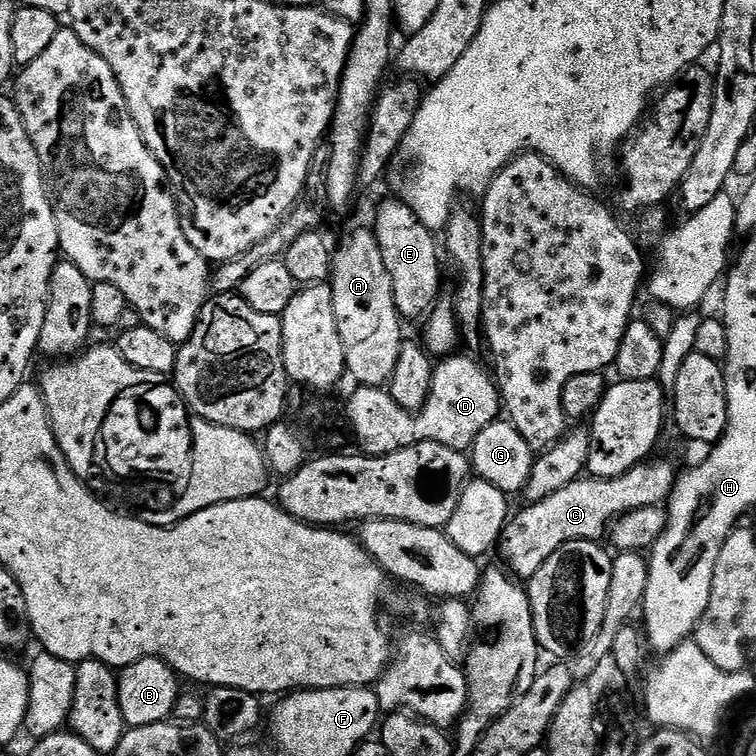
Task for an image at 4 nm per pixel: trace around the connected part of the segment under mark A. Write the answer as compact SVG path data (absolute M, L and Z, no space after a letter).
M360 228L357 232L352 232L344 241L340 244L340 249L337 247L332 254L332 275L330 277L330 287L332 290L332 301L334 302L334 318L338 322L338 334L342 338L342 346L344 347L344 367L349 377L353 376L357 381L355 382L360 386L384 386L389 383L392 375L394 374L395 366L398 365L398 358L400 351L402 350L406 335L400 324L402 325L402 317L398 309L396 309L396 303L394 302L394 286L392 285L392 279L390 274L386 270L386 262L382 262L382 250L378 246L376 241L375 231L369 230L368 232L364 228Z

